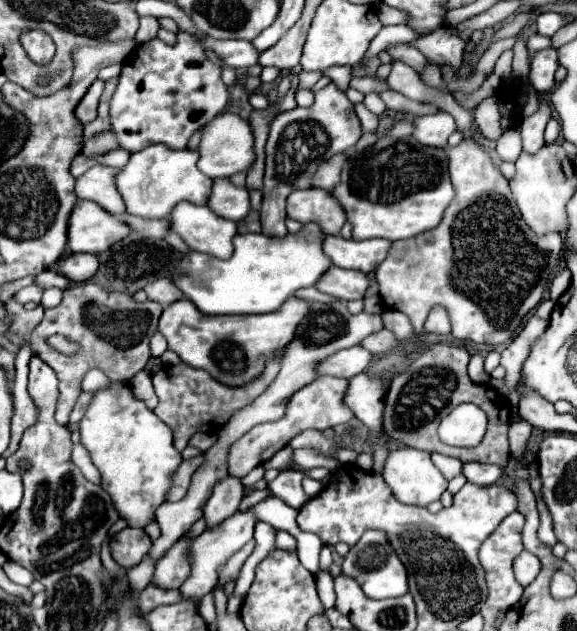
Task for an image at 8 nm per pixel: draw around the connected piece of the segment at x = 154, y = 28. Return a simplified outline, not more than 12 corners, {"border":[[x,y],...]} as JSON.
{"border":[[142,16],[136,32],[138,42],[156,38],[160,22]]}

